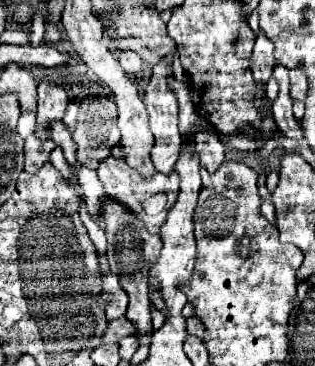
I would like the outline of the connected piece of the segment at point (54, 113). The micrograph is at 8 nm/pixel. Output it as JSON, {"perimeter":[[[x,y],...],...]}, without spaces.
{"perimeter":[[[41,81],[37,85],[37,93],[39,93],[39,109],[37,109],[37,137],[39,139],[49,139],[45,129],[47,123],[61,119],[67,107],[67,91],[61,85],[55,85],[51,81]]]}

